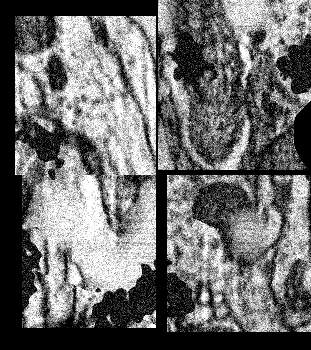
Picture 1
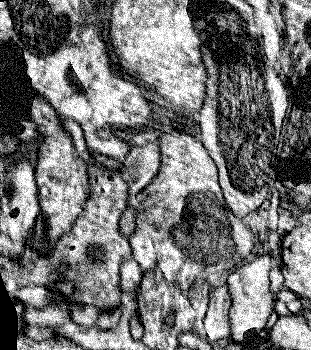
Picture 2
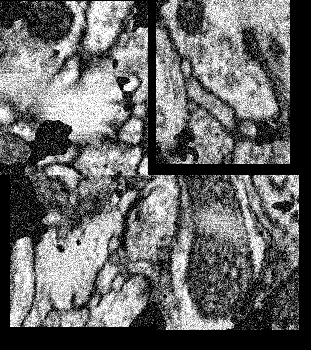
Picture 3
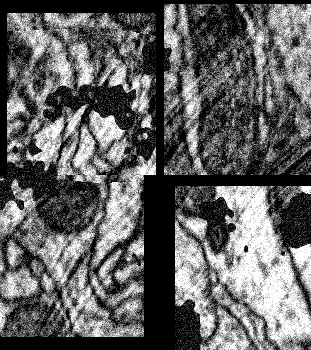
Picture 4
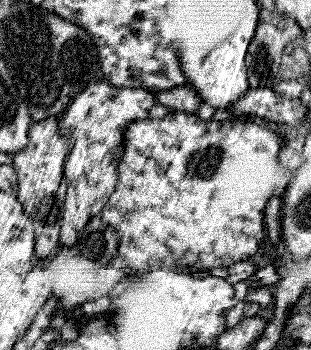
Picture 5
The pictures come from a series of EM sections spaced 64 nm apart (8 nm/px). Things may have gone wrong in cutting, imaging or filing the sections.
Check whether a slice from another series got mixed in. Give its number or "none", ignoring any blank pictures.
5

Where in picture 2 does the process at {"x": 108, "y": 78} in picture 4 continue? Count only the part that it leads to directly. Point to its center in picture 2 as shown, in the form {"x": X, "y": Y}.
{"x": 250, "y": 282}

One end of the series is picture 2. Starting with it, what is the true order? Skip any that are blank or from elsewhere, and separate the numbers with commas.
2, 3, 4, 1

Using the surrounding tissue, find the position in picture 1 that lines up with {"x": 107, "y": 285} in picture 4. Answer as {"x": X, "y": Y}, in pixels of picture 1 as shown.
{"x": 295, "y": 305}

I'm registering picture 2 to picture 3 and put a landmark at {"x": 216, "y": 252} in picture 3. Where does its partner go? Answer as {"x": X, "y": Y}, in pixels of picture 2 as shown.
{"x": 236, "y": 118}

